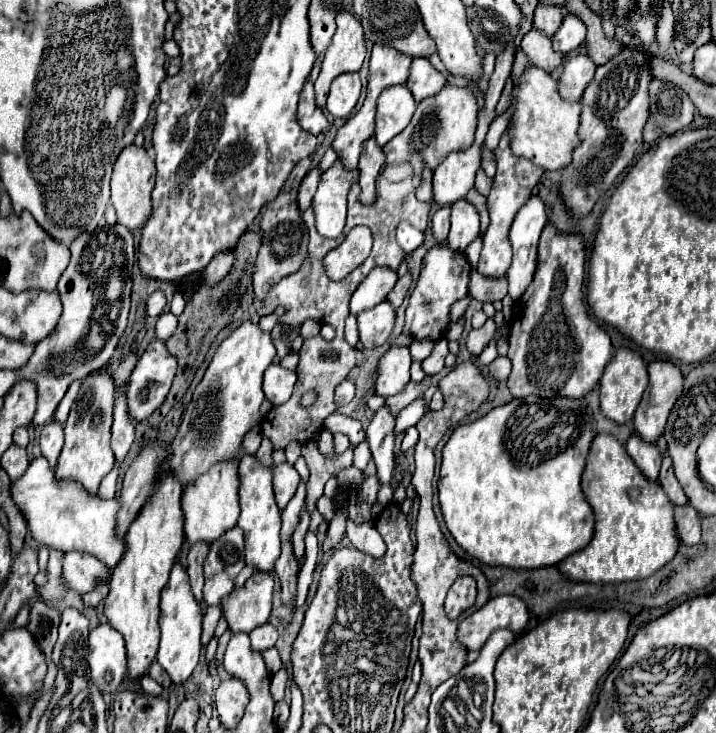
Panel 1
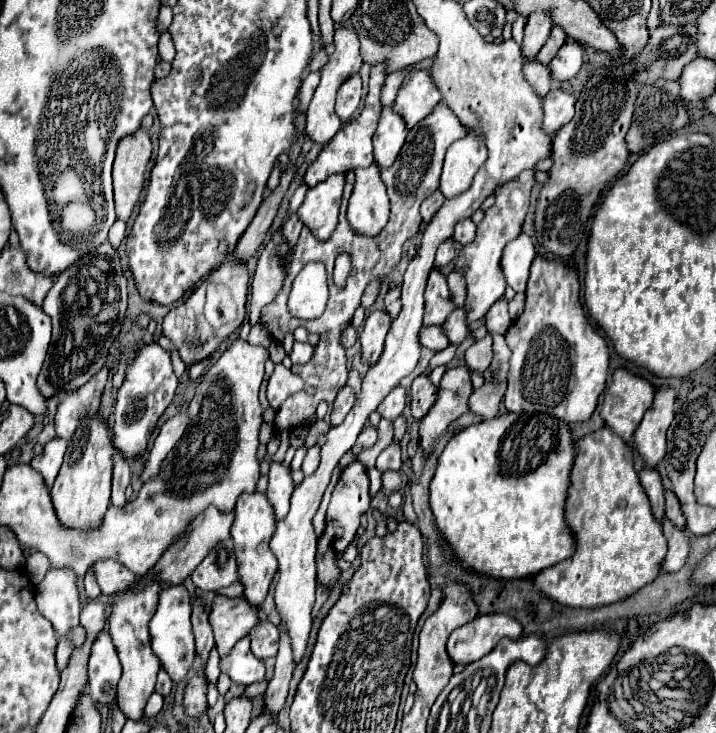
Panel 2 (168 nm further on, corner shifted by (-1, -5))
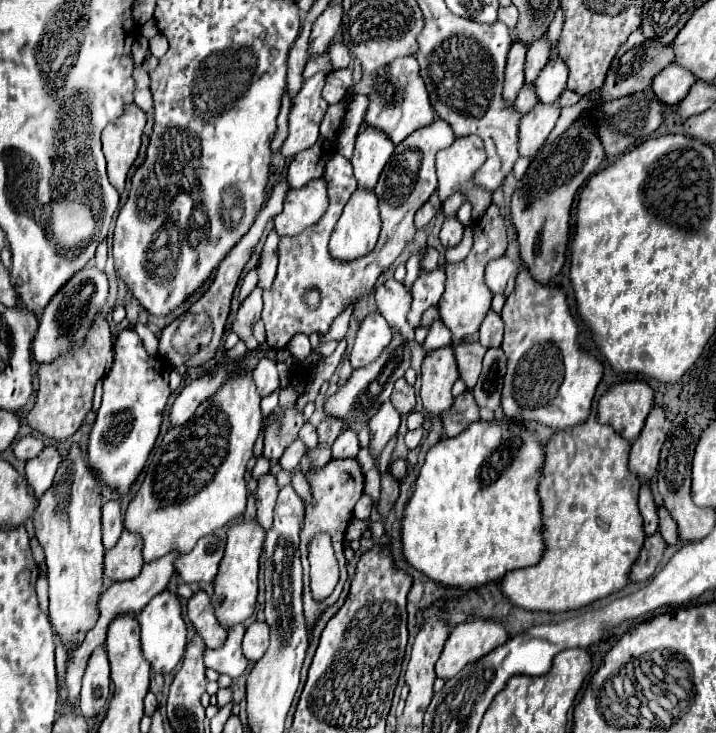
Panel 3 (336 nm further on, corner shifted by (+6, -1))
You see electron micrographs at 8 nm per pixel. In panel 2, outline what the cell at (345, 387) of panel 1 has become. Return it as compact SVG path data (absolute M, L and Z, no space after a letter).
M345 386L341 388L341 392L337 394L335 402L333 402L333 410L331 410L331 426L339 426L345 416L349 414L349 410L353 408L353 402L355 402L355 392L351 386Z

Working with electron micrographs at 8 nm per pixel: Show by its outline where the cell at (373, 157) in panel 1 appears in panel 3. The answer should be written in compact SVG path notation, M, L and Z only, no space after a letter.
M356 188L330 238L330 254L340 260L354 260L368 254L380 234L378 198L372 190Z

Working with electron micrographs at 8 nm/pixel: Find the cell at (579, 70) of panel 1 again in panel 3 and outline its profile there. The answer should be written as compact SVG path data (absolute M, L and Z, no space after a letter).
M538 102L528 114L522 116L522 120L520 120L520 142L518 142L520 156L532 158L538 152L542 142L552 132L558 116L560 116L560 106L556 102L554 104Z

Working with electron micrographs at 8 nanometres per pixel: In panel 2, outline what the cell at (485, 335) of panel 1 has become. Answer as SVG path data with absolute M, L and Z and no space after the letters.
M487 334L485 338L473 342L473 344L467 348L467 352L465 352L465 362L467 362L467 368L469 368L471 372L483 374L483 372L489 368L491 356L493 356L491 344L493 344L491 334Z

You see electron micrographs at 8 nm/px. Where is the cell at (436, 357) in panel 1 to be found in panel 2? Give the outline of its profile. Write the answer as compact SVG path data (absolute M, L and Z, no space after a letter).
M419 376L413 380L411 390L409 390L409 406L411 406L411 416L415 420L421 420L429 408L437 400L437 388L429 382L427 376Z

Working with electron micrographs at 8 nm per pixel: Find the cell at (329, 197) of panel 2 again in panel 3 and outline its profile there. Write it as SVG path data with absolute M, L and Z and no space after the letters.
M310 180L304 188L288 190L284 200L284 210L274 218L276 232L280 236L296 236L302 230L314 226L326 212L328 192L326 182Z

